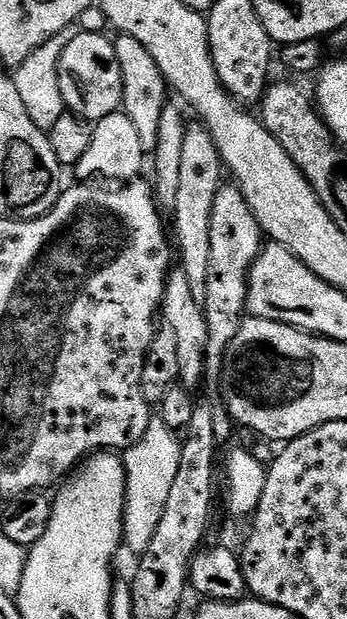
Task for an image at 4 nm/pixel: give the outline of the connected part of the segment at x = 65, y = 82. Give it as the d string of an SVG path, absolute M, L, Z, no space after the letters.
M78 32L59 59L59 91L63 91L66 110L90 123L102 121L122 108L123 71L119 71L119 59L115 59L113 41L106 37L104 32Z

